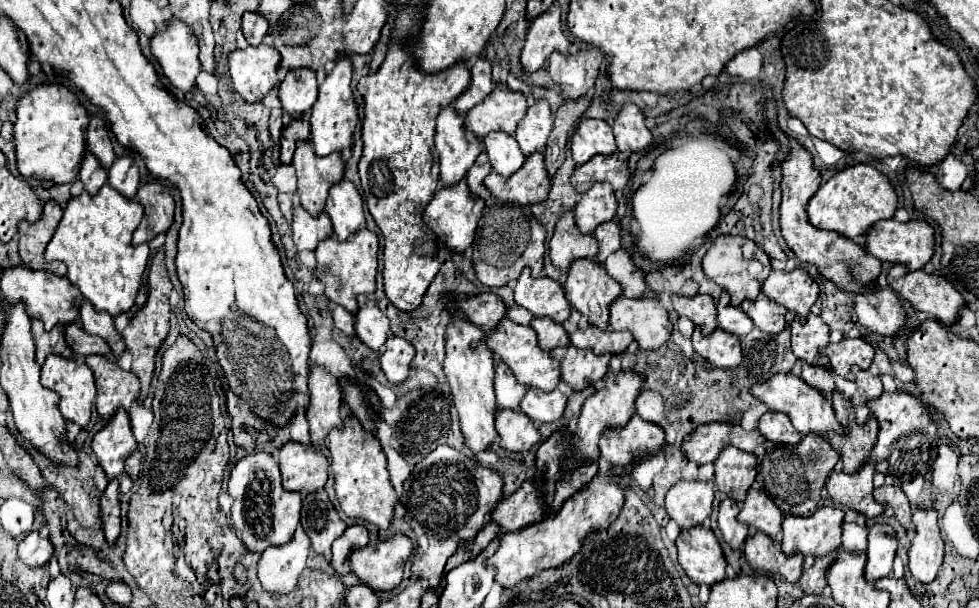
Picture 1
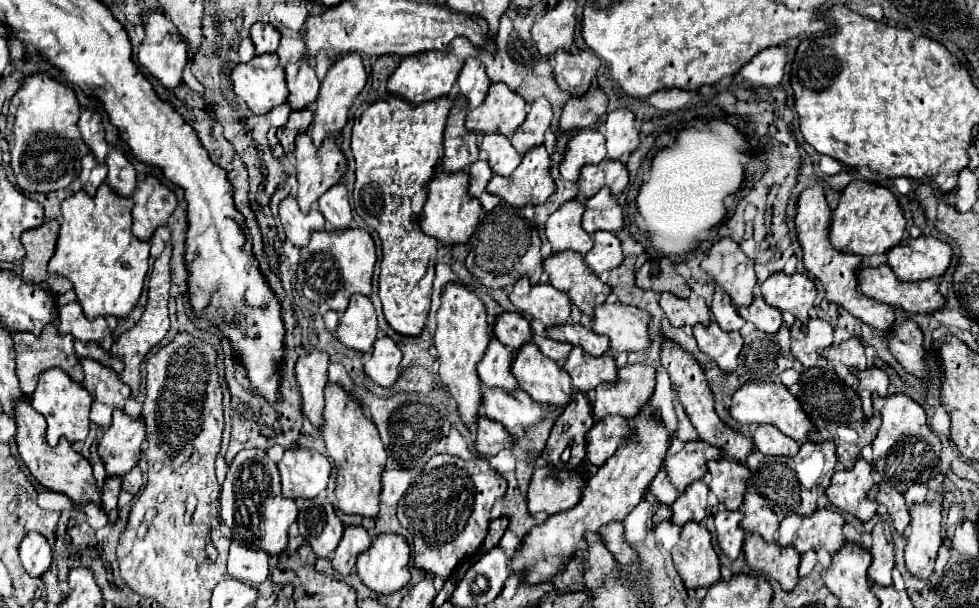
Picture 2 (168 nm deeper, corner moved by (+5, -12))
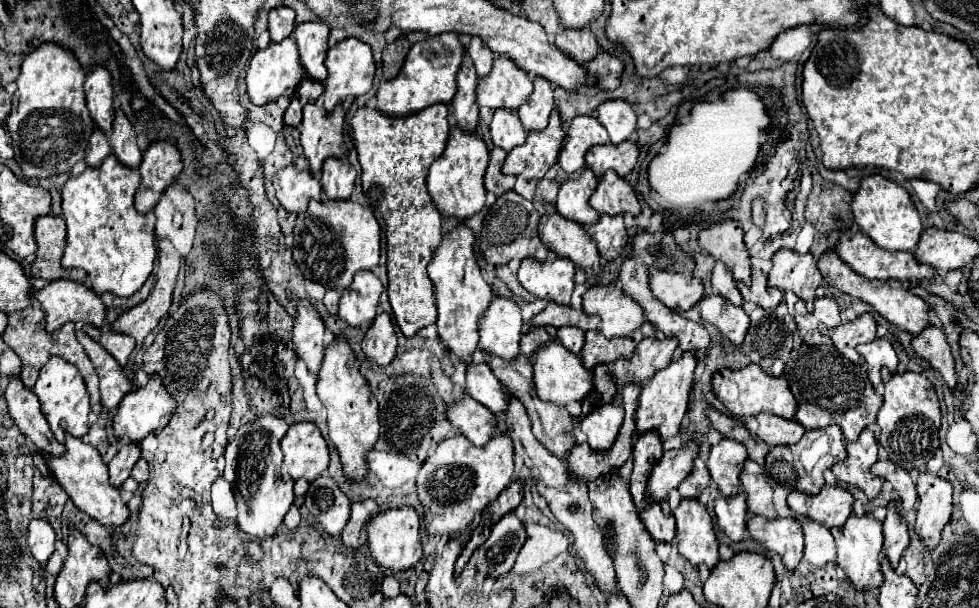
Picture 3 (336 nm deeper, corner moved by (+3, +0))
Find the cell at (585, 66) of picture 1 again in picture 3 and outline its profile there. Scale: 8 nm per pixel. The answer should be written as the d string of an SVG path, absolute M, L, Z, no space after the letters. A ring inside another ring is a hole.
M565 28L555 36L555 46L561 48L565 54L575 58L577 62L585 64L599 52L599 44L595 40L595 34L589 28Z

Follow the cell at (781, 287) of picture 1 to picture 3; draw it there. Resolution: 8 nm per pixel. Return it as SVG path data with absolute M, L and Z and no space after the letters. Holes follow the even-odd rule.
M781 248L773 256L773 268L769 272L769 284L783 290L795 292L801 300L805 300L807 308L815 300L815 290L821 282L821 272L813 254L799 254L795 250Z

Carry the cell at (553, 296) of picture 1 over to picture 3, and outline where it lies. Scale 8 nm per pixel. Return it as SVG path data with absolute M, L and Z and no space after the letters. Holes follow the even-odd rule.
M533 258L521 260L517 278L525 290L537 298L549 298L557 304L569 304L573 292L575 264L567 258L553 258L551 262L539 262Z

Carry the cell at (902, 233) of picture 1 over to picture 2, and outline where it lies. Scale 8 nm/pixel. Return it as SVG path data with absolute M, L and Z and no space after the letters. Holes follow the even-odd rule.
M933 236L905 238L885 252L887 266L903 282L939 278L951 264L951 254L951 246Z

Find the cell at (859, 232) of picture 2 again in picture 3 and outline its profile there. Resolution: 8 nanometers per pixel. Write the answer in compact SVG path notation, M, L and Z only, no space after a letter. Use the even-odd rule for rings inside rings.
M879 174L867 176L867 178L863 178L859 190L855 192L851 208L853 208L853 216L855 216L855 222L859 224L859 228L869 238L873 238L873 242L877 246L881 246L885 250L909 250L909 252L917 250L919 236L923 232L923 224L903 186L899 186Z

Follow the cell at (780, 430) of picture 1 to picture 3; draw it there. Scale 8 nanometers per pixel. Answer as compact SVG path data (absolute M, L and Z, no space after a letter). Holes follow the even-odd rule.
M759 414L757 422L759 422L757 438L767 442L769 446L797 444L797 440L805 432L805 428L797 420L785 420L775 414Z

